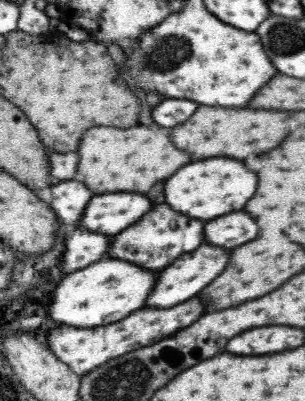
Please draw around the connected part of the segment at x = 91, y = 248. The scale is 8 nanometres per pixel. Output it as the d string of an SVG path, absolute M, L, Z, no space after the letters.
M75 230L66 238L67 252L61 258L61 269L67 272L75 272L77 268L85 268L97 260L103 260L109 252L109 236L101 236L97 232L87 230Z

